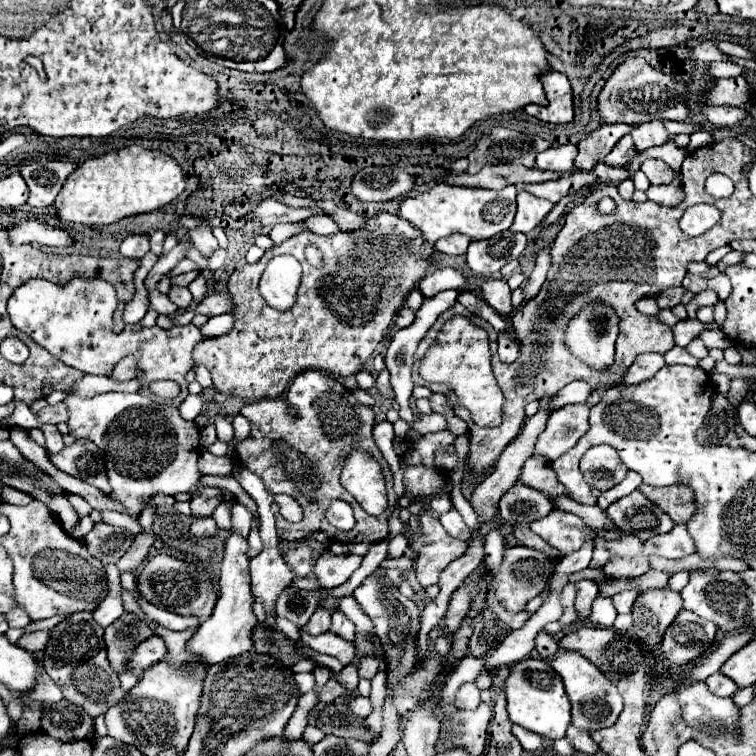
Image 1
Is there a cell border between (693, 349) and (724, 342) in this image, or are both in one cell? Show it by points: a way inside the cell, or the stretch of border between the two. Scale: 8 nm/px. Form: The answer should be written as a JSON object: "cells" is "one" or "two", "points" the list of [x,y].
{"cells":"two","points":[[699,335],[699,338],[701,338],[701,340],[705,343],[705,346],[708,349]]}

